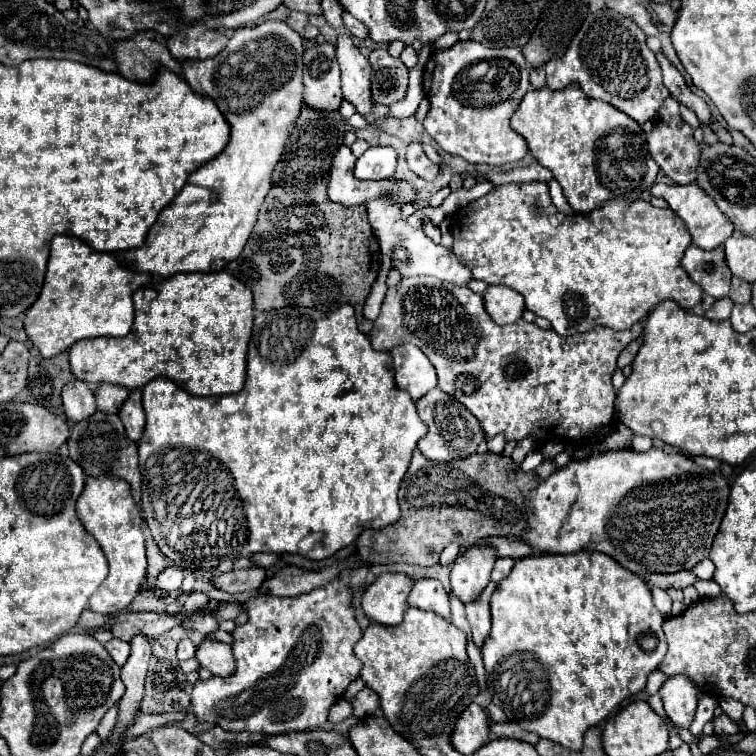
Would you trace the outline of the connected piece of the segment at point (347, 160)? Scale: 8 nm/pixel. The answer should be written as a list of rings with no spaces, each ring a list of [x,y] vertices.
[[[341,146],[331,164],[327,188],[329,200],[347,208],[357,204],[369,204],[377,198],[393,198],[401,204],[413,204],[417,190],[407,180],[357,180],[353,176],[353,166],[355,154],[349,146]]]

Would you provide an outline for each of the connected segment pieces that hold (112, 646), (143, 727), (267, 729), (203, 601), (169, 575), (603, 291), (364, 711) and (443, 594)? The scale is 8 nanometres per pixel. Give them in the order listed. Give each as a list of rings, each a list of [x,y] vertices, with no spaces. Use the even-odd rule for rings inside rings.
[[[113,638],[113,640],[109,640],[105,644],[105,650],[111,654],[111,658],[117,662],[117,666],[123,666],[127,662],[127,658],[129,658],[129,642]]]
[[[139,712],[137,720],[135,720],[137,724],[133,724],[133,726],[131,726],[131,730],[129,730],[129,738],[135,738],[135,736],[139,736],[139,734],[143,734],[143,732],[147,732],[147,730],[153,730],[153,728],[157,728],[157,726],[169,724],[169,718],[171,718],[171,714],[149,716],[149,714]]]
[[[339,576],[335,580],[331,580],[329,584],[317,588],[317,590],[311,590],[307,594],[301,594],[301,596],[295,596],[295,598],[275,598],[275,596],[265,596],[265,594],[259,594],[259,596],[251,596],[247,600],[241,602],[243,610],[247,612],[247,622],[243,626],[237,626],[231,636],[233,636],[233,656],[237,660],[237,670],[231,678],[221,678],[219,676],[211,676],[208,680],[199,680],[193,688],[193,696],[191,696],[191,712],[195,714],[197,720],[201,722],[211,722],[211,724],[219,724],[223,730],[229,730],[229,732],[265,732],[265,734],[283,734],[283,732],[303,732],[303,730],[319,730],[327,724],[327,714],[331,710],[331,706],[343,698],[347,686],[359,676],[359,670],[361,670],[361,662],[357,660],[357,656],[353,654],[353,646],[357,644],[357,640],[361,638],[361,628],[359,628],[359,622],[355,618],[355,606],[353,606],[353,592],[351,592],[351,586],[347,582],[343,582]]]
[[[191,592],[191,594],[189,594],[189,598],[187,598],[187,602],[183,604],[181,614],[177,614],[175,618],[179,620],[181,616],[185,616],[189,610],[195,610],[195,608],[205,608],[205,610],[207,610],[207,602],[209,602],[207,594],[203,594],[203,592]]]
[[[171,566],[167,570],[163,570],[157,580],[155,580],[155,588],[163,588],[163,590],[179,590],[181,582],[183,582],[185,570],[179,566]]]
[[[513,182],[513,184],[505,184],[505,186],[493,186],[493,190],[489,190],[485,196],[469,202],[469,206],[465,210],[455,210],[453,216],[451,216],[451,234],[455,238],[453,254],[457,256],[457,260],[463,266],[467,266],[471,270],[473,278],[483,280],[487,284],[503,284],[503,286],[519,292],[525,298],[527,310],[531,310],[533,314],[537,314],[541,318],[547,318],[551,322],[553,330],[559,336],[571,336],[571,334],[577,334],[577,332],[587,332],[595,326],[627,330],[633,324],[641,322],[657,304],[661,304],[665,300],[673,300],[681,308],[689,310],[689,308],[697,306],[703,298],[703,290],[697,284],[693,284],[691,278],[687,276],[687,272],[681,268],[681,258],[683,258],[683,252],[687,250],[687,246],[691,244],[691,234],[687,232],[683,222],[673,214],[673,210],[655,208],[649,202],[643,202],[643,200],[613,200],[613,202],[605,202],[605,206],[599,206],[597,210],[593,210],[593,214],[565,216],[553,206],[553,202],[549,198],[549,186],[547,184],[543,184],[543,182],[515,184]]]
[[[365,686],[365,688],[351,700],[351,704],[353,704],[353,716],[365,718],[365,716],[373,714],[373,712],[379,708],[379,696],[377,696],[371,688]]]
[[[417,580],[409,594],[409,606],[417,606],[419,610],[431,610],[441,618],[449,620],[449,594],[439,580]]]

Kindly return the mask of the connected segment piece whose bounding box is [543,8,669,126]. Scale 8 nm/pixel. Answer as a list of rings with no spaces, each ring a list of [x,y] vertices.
[[[609,8],[591,12],[579,26],[569,48],[561,56],[547,60],[543,68],[547,72],[549,88],[561,90],[571,82],[579,82],[589,98],[613,104],[641,126],[653,120],[665,98],[669,98],[669,90],[661,80],[661,68],[655,54],[645,44],[643,30],[631,18]]]

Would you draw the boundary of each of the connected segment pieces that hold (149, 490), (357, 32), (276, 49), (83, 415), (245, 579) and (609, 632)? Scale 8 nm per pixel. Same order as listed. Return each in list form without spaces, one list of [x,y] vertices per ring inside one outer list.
[[[293,306],[285,310],[261,312],[255,316],[253,322],[253,334],[247,352],[247,380],[241,392],[233,394],[231,398],[199,398],[187,394],[183,388],[167,378],[155,378],[143,386],[143,408],[147,422],[139,440],[139,470],[143,478],[141,508],[145,512],[145,520],[153,534],[153,540],[163,550],[163,554],[173,560],[173,564],[181,564],[191,570],[217,566],[225,556],[243,558],[255,552],[299,552],[299,542],[309,534],[317,536],[317,544],[305,556],[311,560],[323,560],[333,556],[337,550],[353,544],[365,528],[383,528],[391,522],[397,522],[399,484],[409,468],[409,460],[419,438],[427,434],[427,426],[419,420],[413,400],[393,382],[391,354],[373,350],[369,338],[357,330],[353,306],[341,306],[331,314]]]
[[[343,12],[343,26],[353,34],[353,36],[357,36],[357,38],[367,38],[367,28],[357,20],[357,18],[353,18],[351,14],[347,14],[347,12]]]
[[[267,20],[253,28],[239,28],[229,38],[229,44],[223,52],[209,60],[183,60],[183,78],[189,86],[209,96],[217,108],[223,112],[225,120],[231,126],[229,146],[213,158],[209,164],[201,166],[193,172],[185,184],[185,188],[173,198],[169,206],[159,214],[157,222],[147,234],[145,246],[139,250],[127,250],[125,262],[135,272],[147,272],[151,276],[169,278],[175,274],[189,272],[217,272],[223,270],[233,258],[237,258],[255,226],[257,212],[271,188],[271,172],[273,166],[283,158],[285,140],[291,134],[291,126],[299,116],[303,106],[303,38],[293,32],[285,22]]]
[[[71,380],[63,386],[63,392],[61,392],[61,398],[63,398],[63,408],[65,408],[65,416],[73,422],[79,422],[79,420],[87,420],[95,410],[95,396],[89,388],[87,382],[81,382],[81,380]]]
[[[253,566],[253,568],[245,568],[245,570],[233,570],[233,572],[225,572],[221,574],[213,584],[219,590],[237,594],[237,592],[253,592],[261,586],[261,582],[265,580],[267,570]]]
[[[581,550],[581,552],[567,554],[567,556],[535,554],[535,556],[519,558],[515,562],[511,574],[497,584],[497,588],[491,596],[491,616],[493,616],[493,628],[491,628],[489,638],[483,642],[481,652],[483,652],[485,672],[487,672],[487,686],[491,688],[491,694],[493,694],[491,696],[493,704],[505,710],[509,722],[517,722],[521,728],[537,734],[539,738],[547,738],[569,750],[581,750],[583,734],[589,726],[601,724],[613,710],[617,710],[617,706],[623,700],[641,692],[645,688],[647,676],[659,666],[659,662],[663,660],[663,656],[667,652],[665,636],[661,630],[663,616],[653,606],[649,586],[643,582],[643,578],[625,570],[623,566],[619,566],[619,562],[613,562],[613,558],[609,558],[607,554],[601,554],[597,550]]]

